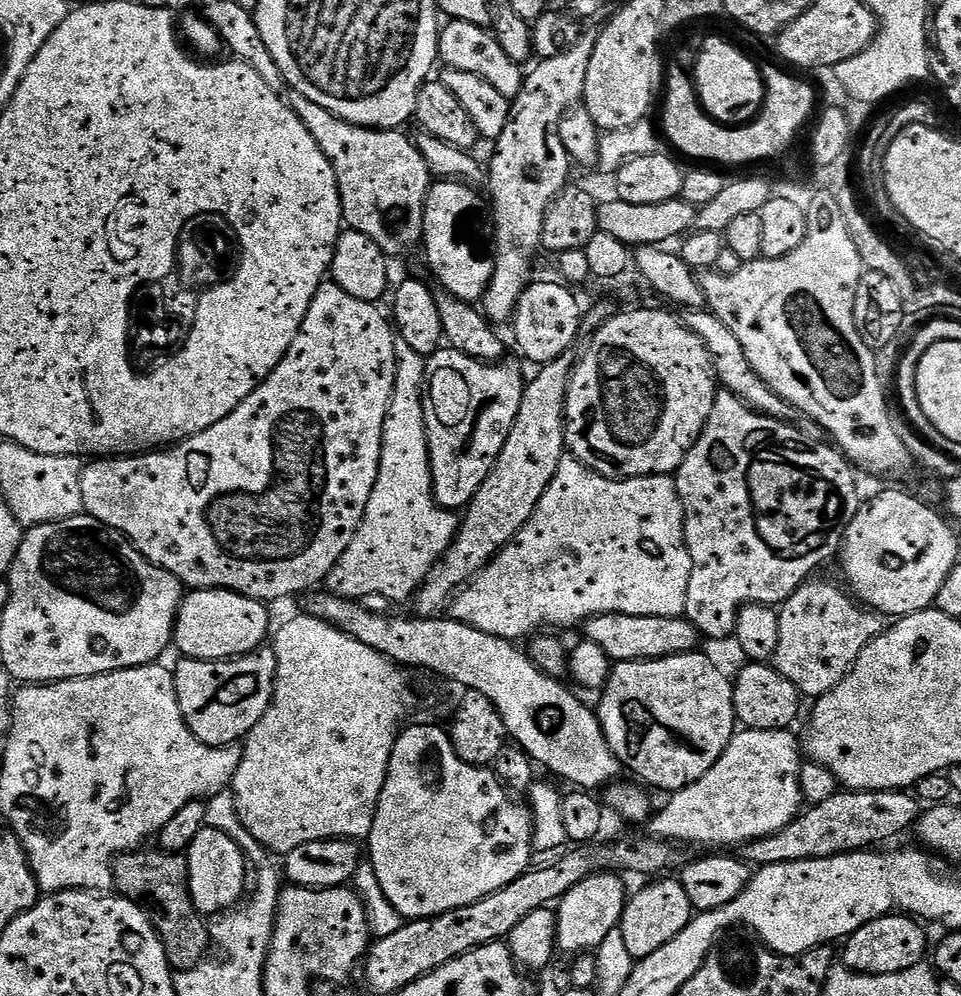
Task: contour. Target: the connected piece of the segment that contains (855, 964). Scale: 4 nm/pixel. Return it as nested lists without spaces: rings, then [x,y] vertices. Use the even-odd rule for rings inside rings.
[[[889,914],[880,916],[874,922],[866,922],[866,926],[854,930],[854,934],[843,941],[843,967],[860,972],[863,976],[885,976],[923,964],[926,960],[924,955],[930,952],[928,936],[923,927],[925,925],[919,919],[907,914]]]

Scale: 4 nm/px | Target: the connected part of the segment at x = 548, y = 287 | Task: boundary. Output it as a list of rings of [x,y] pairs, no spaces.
[[[540,280],[528,285],[524,299],[520,302],[514,317],[516,324],[516,344],[520,352],[535,366],[543,366],[554,362],[562,354],[573,351],[575,340],[581,339],[580,321],[582,307],[573,289],[563,282]]]

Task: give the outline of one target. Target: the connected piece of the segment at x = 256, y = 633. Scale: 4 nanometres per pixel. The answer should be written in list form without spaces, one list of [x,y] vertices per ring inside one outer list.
[[[202,588],[189,591],[181,600],[180,612],[176,616],[174,648],[180,651],[181,657],[190,660],[235,660],[238,656],[248,656],[269,639],[268,608],[269,605],[265,601],[246,598],[225,588]]]

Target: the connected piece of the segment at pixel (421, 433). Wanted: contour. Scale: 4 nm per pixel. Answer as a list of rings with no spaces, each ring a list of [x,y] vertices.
[[[401,339],[396,341],[396,385],[394,386],[394,394],[390,402],[390,410],[388,417],[384,423],[382,430],[382,454],[380,455],[380,469],[378,470],[378,478],[374,482],[374,490],[370,494],[370,502],[366,502],[366,514],[362,518],[362,522],[358,526],[358,530],[354,534],[354,538],[350,542],[350,546],[346,546],[346,550],[342,554],[342,558],[338,558],[338,562],[330,570],[326,581],[327,591],[336,593],[337,596],[345,596],[347,600],[359,601],[360,596],[381,596],[384,600],[408,600],[411,601],[416,593],[420,591],[420,585],[424,583],[432,573],[432,568],[435,567],[442,557],[448,552],[453,540],[456,539],[457,532],[460,531],[461,517],[455,511],[441,508],[439,501],[433,492],[432,486],[432,470],[431,470],[431,455],[428,453],[427,428],[424,421],[424,399],[426,397],[426,373],[425,373],[426,357],[418,354],[406,346],[406,342]]]

